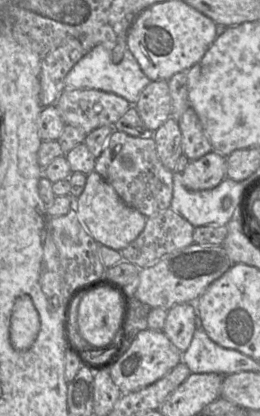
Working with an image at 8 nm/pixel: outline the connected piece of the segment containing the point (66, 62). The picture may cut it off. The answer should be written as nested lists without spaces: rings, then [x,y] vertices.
[[[67,39],[42,59],[40,102],[43,108],[55,105],[65,90],[66,75],[93,48],[83,45],[78,39]]]

